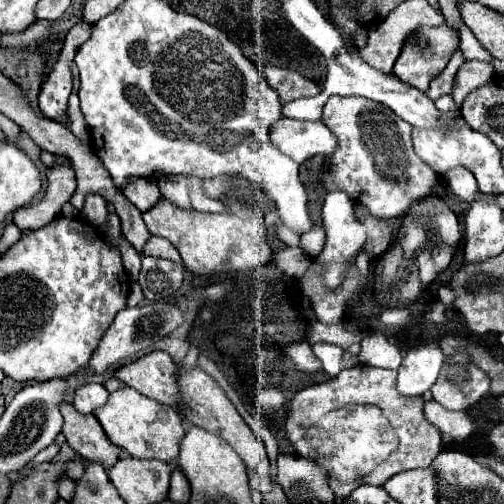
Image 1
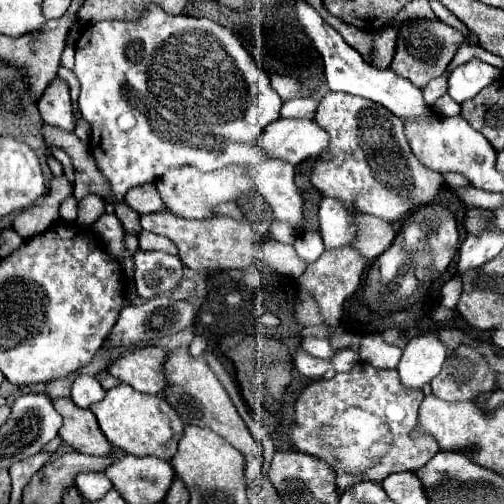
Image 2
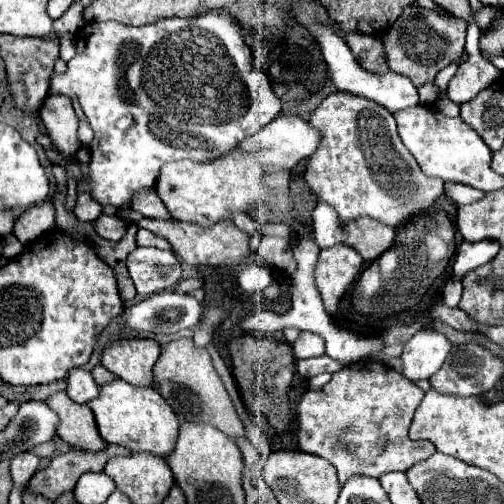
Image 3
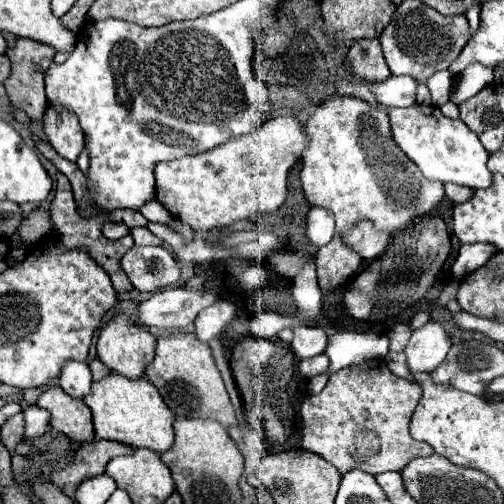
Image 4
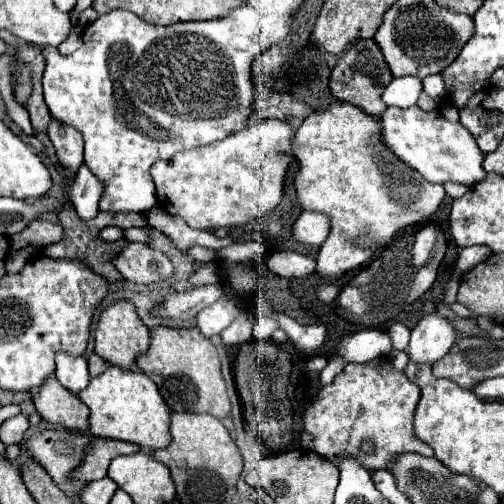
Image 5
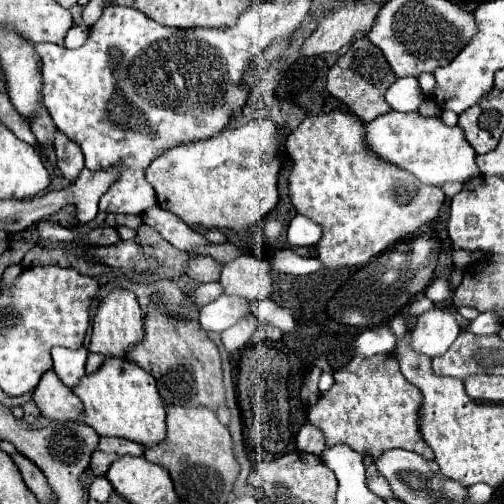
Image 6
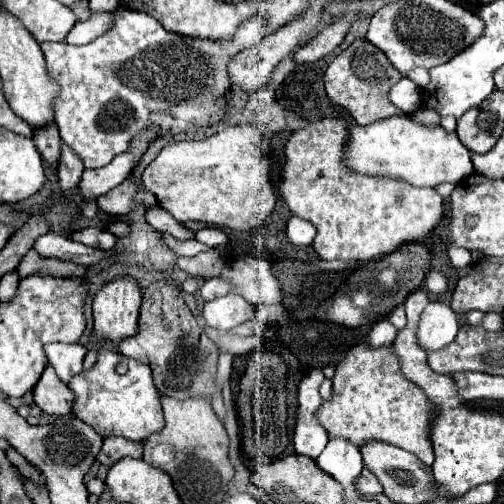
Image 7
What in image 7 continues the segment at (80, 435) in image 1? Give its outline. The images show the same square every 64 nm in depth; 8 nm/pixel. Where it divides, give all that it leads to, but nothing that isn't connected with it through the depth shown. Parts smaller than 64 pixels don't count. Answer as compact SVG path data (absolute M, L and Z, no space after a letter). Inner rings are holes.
M48 364L40 376L40 382L34 386L34 402L48 414L68 414L72 412L74 394L72 390L52 372Z

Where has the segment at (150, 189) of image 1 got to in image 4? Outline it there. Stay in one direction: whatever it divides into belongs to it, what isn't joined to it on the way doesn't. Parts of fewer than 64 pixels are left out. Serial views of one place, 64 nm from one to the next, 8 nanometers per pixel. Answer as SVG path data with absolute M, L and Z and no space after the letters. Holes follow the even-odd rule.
M150 200L148 204L144 204L144 206L140 208L140 212L142 212L142 216L146 216L146 220L150 220L150 222L160 222L160 224L166 224L166 222L172 218L170 212L164 210L164 206L162 206L158 200Z

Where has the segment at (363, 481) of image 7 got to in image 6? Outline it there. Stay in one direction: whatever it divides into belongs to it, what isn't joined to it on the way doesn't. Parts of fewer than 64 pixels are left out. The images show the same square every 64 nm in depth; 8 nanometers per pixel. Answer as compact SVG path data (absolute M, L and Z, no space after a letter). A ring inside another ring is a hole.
M372 464L366 468L366 478L368 478L368 490L370 492L376 492L380 498L394 498L388 482L376 472L376 468Z

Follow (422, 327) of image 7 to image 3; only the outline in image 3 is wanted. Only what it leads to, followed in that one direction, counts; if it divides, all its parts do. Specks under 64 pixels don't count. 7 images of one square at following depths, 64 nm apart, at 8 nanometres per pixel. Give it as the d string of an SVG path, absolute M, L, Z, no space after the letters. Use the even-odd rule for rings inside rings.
M424 328L416 332L404 346L402 374L408 380L428 380L434 372L440 370L450 348L452 344L448 342L448 338L434 328Z

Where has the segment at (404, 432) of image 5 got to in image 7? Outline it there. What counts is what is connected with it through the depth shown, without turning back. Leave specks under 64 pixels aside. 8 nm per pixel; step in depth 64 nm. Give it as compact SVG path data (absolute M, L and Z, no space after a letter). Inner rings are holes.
M364 342L354 344L338 362L332 382L334 398L324 402L318 412L318 420L330 436L342 436L356 446L368 440L380 440L416 454L426 466L434 462L432 442L428 440L432 430L432 404L400 372L392 344L388 348L368 348Z

